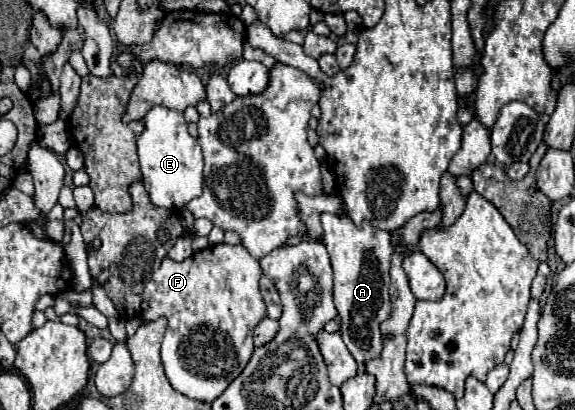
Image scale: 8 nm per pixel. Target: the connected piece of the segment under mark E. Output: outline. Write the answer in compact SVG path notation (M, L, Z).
M155 106L143 118L145 130L137 138L139 162L143 172L143 184L151 196L151 202L161 208L183 208L189 200L201 194L203 184L203 156L199 142L187 132L187 122L181 112Z

